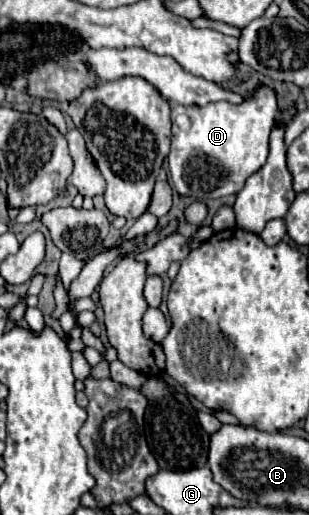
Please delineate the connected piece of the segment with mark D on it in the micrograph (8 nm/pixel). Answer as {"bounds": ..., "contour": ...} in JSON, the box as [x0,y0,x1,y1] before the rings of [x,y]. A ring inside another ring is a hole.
{"bounds":[167,85,277,201],"contour":[[[265,85],[241,105],[227,101],[207,103],[203,107],[175,105],[171,113],[171,153],[167,163],[177,193],[197,201],[235,195],[245,179],[267,161],[269,135],[277,113],[275,91]]]}

